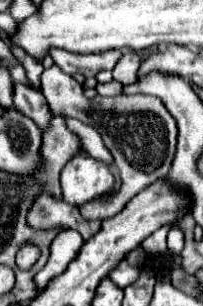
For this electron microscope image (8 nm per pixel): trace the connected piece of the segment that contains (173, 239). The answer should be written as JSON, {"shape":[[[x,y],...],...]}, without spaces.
{"shape":[[[172,226],[172,230],[168,232],[168,250],[182,252],[182,248],[184,248],[184,234],[178,226]]]}

